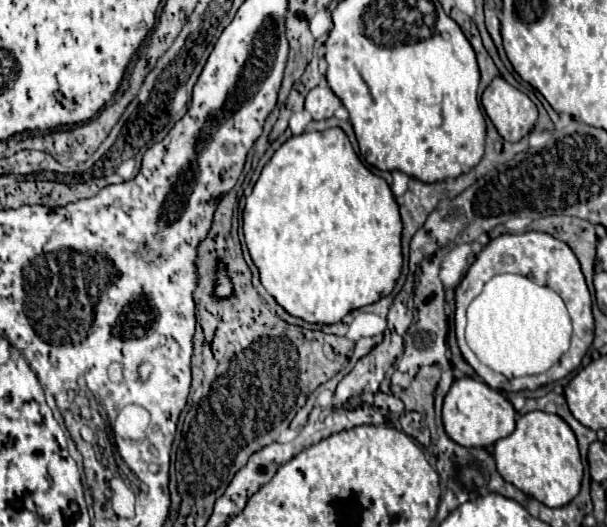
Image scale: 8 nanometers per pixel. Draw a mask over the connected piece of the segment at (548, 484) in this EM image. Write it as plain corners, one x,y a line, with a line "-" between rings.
540,410
518,416
516,430
494,444
494,460
506,482
534,496
548,508
566,506
580,492
582,460
578,442
572,428
560,416

